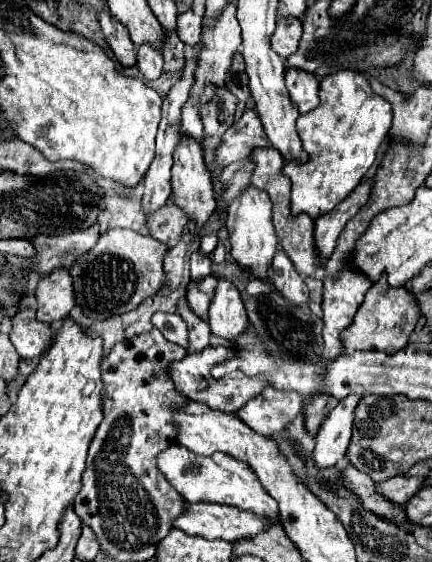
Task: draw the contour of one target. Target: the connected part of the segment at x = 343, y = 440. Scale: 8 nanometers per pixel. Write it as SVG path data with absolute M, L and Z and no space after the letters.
M350 394L338 402L338 406L326 416L320 432L316 436L314 462L320 468L330 468L338 464L348 450L354 424L354 408L362 396Z

